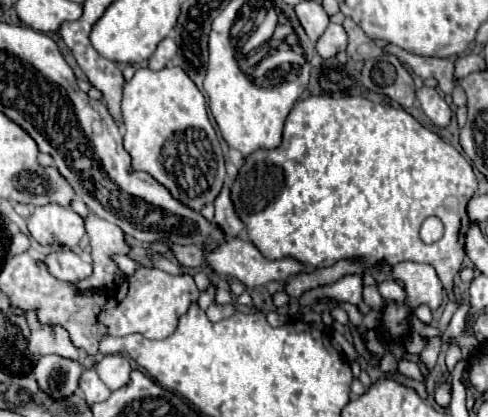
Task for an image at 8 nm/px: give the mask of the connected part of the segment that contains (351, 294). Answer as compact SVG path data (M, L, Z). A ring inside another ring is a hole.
M345 276L341 280L337 280L333 286L325 286L325 288L317 288L317 290L311 290L309 294L305 294L305 304L311 306L317 298L323 298L323 296L333 296L337 300L347 300L351 304L357 304L359 310L363 306L361 302L361 292L363 292L363 278L361 276Z

